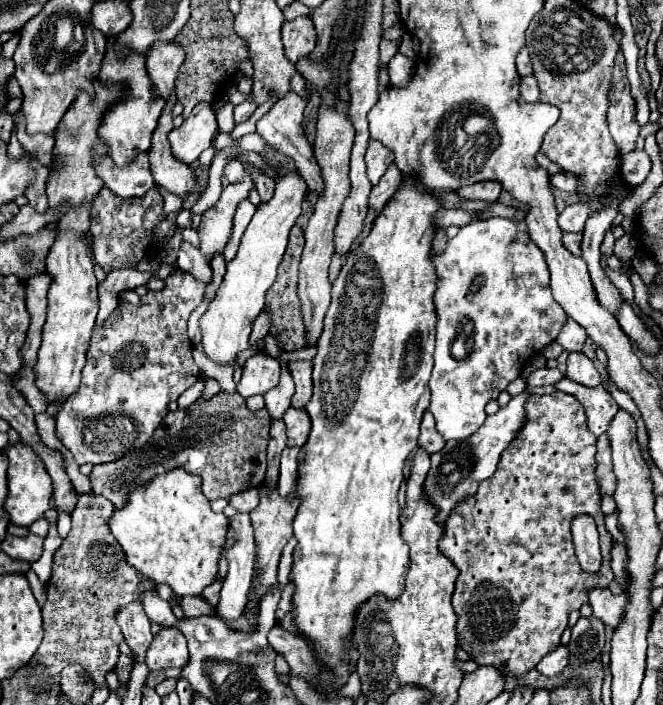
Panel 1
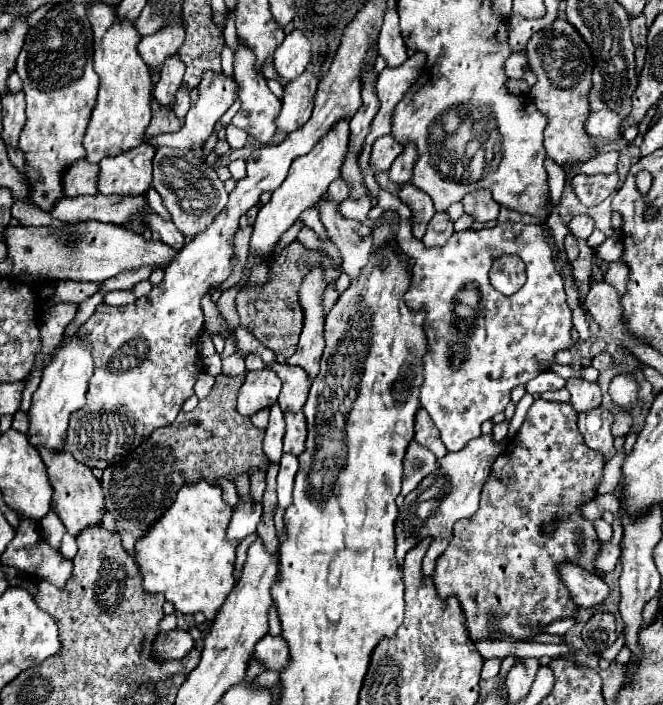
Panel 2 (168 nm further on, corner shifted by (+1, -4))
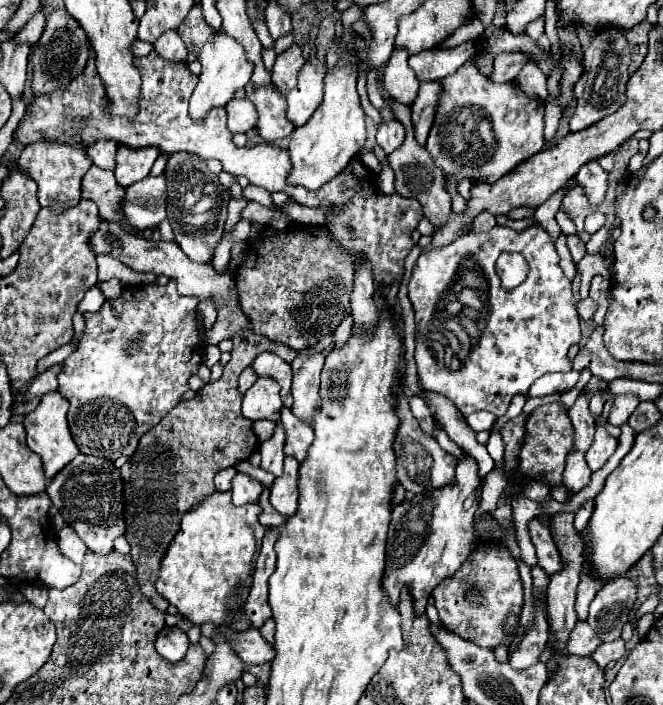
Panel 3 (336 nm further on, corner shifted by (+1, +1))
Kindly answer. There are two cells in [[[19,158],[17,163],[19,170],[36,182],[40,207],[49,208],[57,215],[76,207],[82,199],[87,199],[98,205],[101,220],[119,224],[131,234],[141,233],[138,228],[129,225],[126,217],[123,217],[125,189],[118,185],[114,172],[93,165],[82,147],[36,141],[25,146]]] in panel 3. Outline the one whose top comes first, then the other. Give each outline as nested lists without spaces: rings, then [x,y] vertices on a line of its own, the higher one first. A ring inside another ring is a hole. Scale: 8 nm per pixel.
[[[36,141],[25,146],[19,158],[17,163],[19,170],[36,182],[40,207],[49,208],[57,215],[80,203],[83,178],[93,165],[85,149],[61,143]]]
[[[92,165],[83,178],[81,197],[98,205],[101,220],[119,224],[131,234],[141,233],[123,217],[125,189],[118,185],[113,171]]]

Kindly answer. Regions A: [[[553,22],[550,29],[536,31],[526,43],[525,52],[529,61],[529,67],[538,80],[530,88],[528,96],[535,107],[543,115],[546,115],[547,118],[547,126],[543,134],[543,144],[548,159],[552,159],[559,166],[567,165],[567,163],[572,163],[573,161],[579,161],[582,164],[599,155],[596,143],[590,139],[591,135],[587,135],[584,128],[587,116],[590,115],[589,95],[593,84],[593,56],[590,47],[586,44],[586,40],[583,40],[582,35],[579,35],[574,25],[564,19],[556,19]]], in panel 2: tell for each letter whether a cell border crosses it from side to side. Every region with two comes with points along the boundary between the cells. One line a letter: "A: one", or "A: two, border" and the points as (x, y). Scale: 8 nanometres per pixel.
A: one

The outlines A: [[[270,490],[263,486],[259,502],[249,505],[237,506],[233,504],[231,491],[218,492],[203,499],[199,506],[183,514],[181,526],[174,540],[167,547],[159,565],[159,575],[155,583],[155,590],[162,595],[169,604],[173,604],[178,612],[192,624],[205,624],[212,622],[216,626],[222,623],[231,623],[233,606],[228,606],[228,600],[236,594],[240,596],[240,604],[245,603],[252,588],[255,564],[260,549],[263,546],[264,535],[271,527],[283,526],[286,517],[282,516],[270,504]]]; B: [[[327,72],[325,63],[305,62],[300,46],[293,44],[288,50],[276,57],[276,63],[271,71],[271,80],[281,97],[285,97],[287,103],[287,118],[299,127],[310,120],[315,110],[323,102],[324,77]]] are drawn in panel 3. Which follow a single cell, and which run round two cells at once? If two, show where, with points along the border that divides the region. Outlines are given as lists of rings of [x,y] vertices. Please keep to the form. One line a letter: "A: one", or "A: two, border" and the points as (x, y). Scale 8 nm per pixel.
A: two, border (257, 503), (261, 509), (257, 518), (263, 525), (269, 528)
B: two, border (305, 62), (297, 72), (295, 86), (285, 97)

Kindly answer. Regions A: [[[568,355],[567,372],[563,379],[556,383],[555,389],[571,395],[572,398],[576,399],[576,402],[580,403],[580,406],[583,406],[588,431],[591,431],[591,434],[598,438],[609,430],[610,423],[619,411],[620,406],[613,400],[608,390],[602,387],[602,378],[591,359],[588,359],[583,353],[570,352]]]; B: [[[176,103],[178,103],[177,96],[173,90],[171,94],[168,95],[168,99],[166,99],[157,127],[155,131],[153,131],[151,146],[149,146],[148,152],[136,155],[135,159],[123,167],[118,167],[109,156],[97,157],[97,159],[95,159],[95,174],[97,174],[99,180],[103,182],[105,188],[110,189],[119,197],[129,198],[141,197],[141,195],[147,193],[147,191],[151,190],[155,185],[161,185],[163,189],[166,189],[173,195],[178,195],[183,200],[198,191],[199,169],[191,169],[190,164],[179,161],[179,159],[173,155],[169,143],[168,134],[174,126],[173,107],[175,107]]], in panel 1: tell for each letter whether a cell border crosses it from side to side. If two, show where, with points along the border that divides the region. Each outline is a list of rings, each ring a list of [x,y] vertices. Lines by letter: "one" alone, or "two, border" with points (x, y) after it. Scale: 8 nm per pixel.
A: two, border (564, 376), (584, 386), (600, 385)
B: two, border (148, 152), (149, 167), (156, 184)

